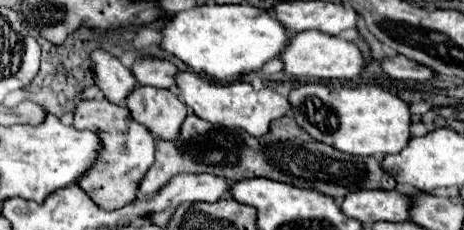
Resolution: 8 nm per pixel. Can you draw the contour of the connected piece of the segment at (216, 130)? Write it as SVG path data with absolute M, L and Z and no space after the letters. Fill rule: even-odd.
M187 116L181 124L179 136L175 140L157 140L155 162L145 172L139 182L139 192L155 194L167 180L175 174L213 174L229 182L263 176L269 180L293 184L297 188L313 188L331 196L335 202L341 202L347 192L357 192L365 188L385 188L393 190L395 180L381 170L381 164L373 156L351 156L337 152L335 148L313 140L291 116L275 120L269 128L269 136L249 136L247 132L215 126L197 116Z

